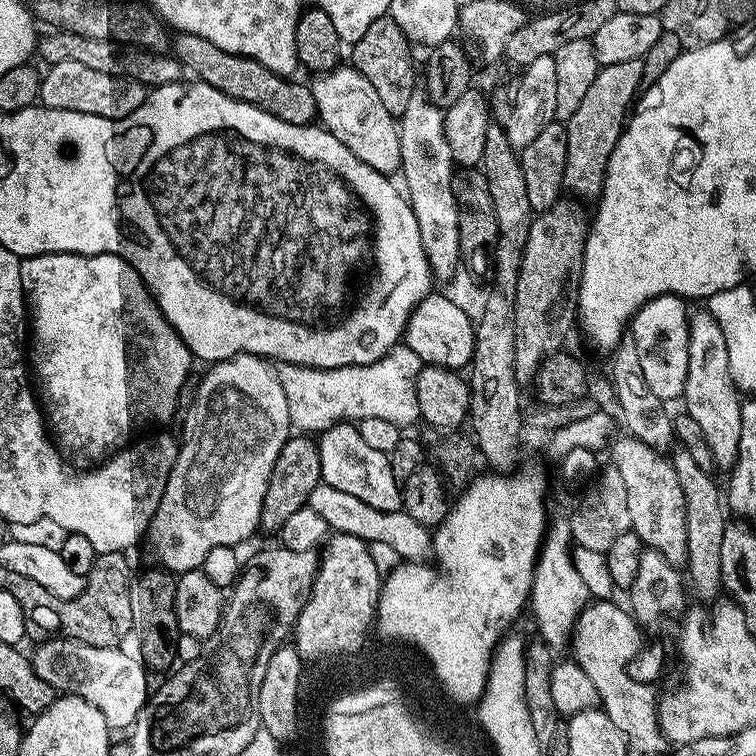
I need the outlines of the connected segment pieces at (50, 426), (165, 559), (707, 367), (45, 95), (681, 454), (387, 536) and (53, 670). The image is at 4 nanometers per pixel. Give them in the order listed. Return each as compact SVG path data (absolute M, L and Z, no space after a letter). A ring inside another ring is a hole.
M47 252L37 256L23 257L20 261L20 277L22 278L26 308L30 313L30 372L35 379L36 376L40 379L38 392L42 397L42 411L46 417L46 427L56 447L60 449L61 456L76 466L95 465L97 462L109 459L125 447L133 439L131 436L136 424L148 424L151 420L157 420L158 423L164 424L171 416L177 415L178 394L182 390L186 378L193 371L192 351L184 345L175 328L170 326L170 322L166 322L162 310L156 305L152 295L148 293L144 279L125 260L114 254L83 256L77 252Z
M245 352L241 356L232 356L229 360L218 360L211 365L212 368L205 376L199 377L200 385L194 398L194 406L186 413L188 420L184 424L185 440L179 445L174 462L174 470L170 470L170 478L166 482L166 490L162 494L162 502L152 519L150 540L152 548L156 551L159 567L168 569L173 574L197 571L203 565L204 559L210 550L216 546L240 546L243 540L251 538L260 528L260 515L262 514L262 498L266 498L266 486L270 482L270 474L274 470L274 462L278 462L278 454L282 446L288 441L292 423L290 422L290 406L286 406L286 393L282 390L282 382L278 382L276 368L263 356L251 356Z
M706 310L693 311L688 317L690 362L686 366L683 411L698 422L710 446L716 468L731 470L738 458L738 438L742 438L742 392L732 380L726 340L716 319Z
M58 62L51 65L47 71L43 73L40 81L39 103L54 110L74 110L78 114L94 114L98 118L127 120L130 114L134 114L134 110L138 110L138 106L144 104L149 93L149 89L138 80L101 74L82 62Z
M677 447L670 456L678 482L681 483L683 498L686 501L686 528L687 528L687 561L688 586L690 596L702 606L715 603L721 592L721 548L723 531L728 523L724 498L713 480L714 476L699 469L694 458L684 448ZM725 512L725 516L724 516ZM719 594L719 595L718 595Z
M321 482L310 490L310 498L306 505L310 510L315 510L326 521L326 526L333 532L354 534L354 538L362 538L368 543L382 542L394 546L400 557L408 562L420 562L429 555L432 546L432 537L429 529L424 525L414 522L410 514L403 510L383 512L374 510L374 506L366 506L366 502L345 494L342 490L334 490L334 486Z
M48 638L45 640L48 641L45 644L38 645L36 653L31 653L30 656L32 668L38 674L38 678L61 693L80 696L86 702L90 702L90 706L97 708L102 714L102 718L106 718L109 729L131 729L150 695L147 676L149 673L146 671L145 665L133 653L132 657L130 653L124 652L123 647L99 648L98 646L90 646L86 642L67 638Z

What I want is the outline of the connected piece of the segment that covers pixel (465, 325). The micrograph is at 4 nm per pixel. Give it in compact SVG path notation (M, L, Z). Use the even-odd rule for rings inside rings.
M429 294L418 302L404 328L403 343L407 344L424 364L437 364L440 368L464 370L475 354L476 330L474 323L454 306L445 294Z

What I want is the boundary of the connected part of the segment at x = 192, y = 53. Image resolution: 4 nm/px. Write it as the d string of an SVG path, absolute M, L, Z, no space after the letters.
M185 32L177 33L172 40L172 54L185 69L191 73L193 71L201 83L214 86L219 92L235 100L256 105L259 109L266 110L267 113L274 114L293 125L301 119L300 112L315 113L316 103L312 97L312 89L307 83L295 84L295 79L274 74L272 70L267 70L266 66L252 58L220 50L206 38Z

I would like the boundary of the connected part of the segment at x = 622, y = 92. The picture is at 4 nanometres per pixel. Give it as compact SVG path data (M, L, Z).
M643 60L603 65L597 71L594 82L590 82L590 90L586 90L578 110L574 110L574 114L566 121L568 133L564 187L573 197L581 201L595 201L604 188L610 154L614 154L614 146L624 133L630 109L641 91L643 65Z

